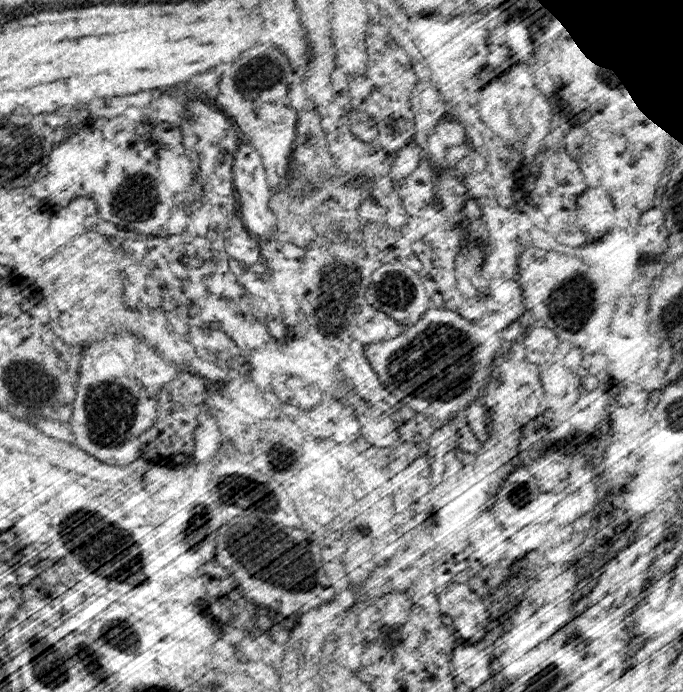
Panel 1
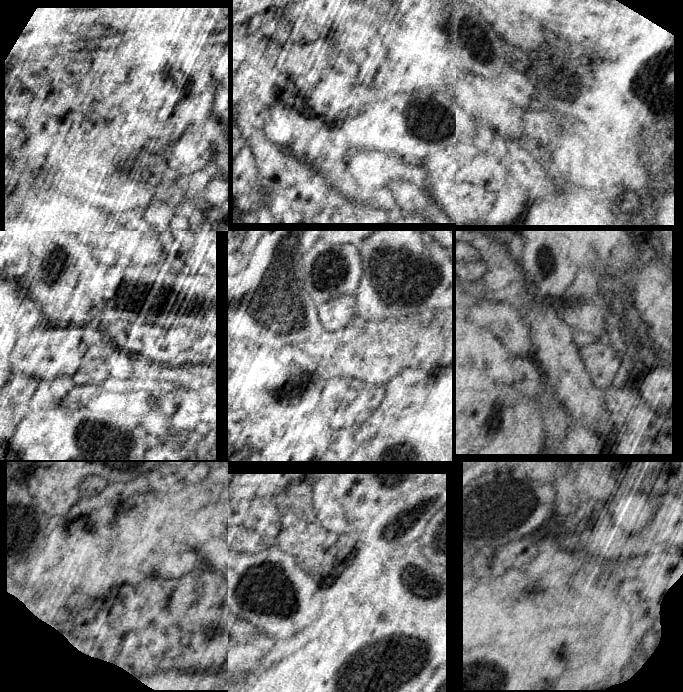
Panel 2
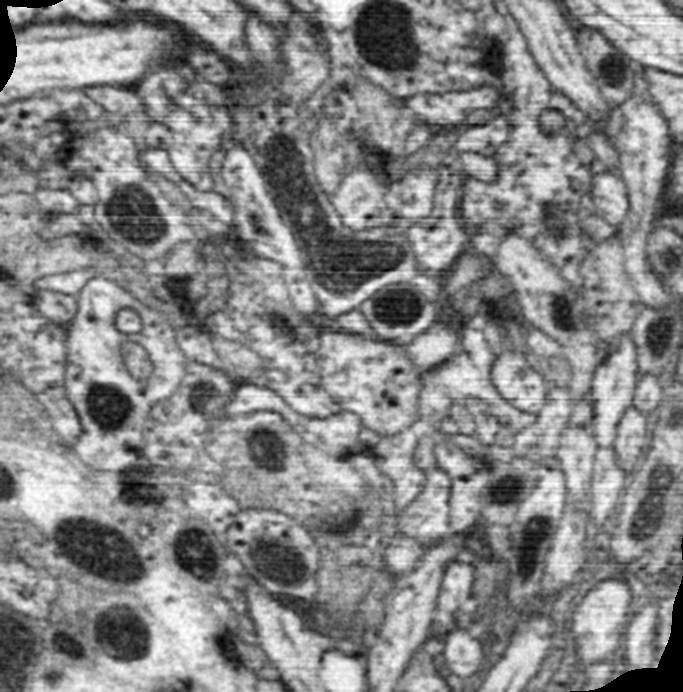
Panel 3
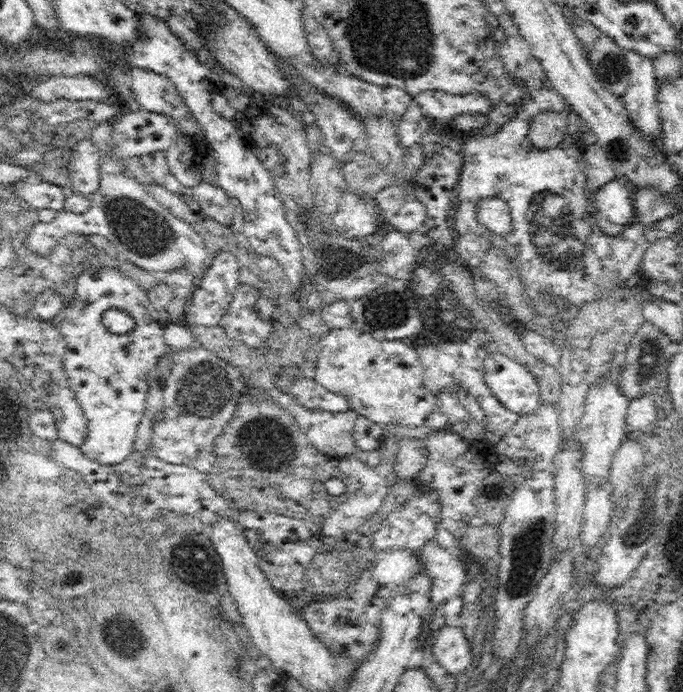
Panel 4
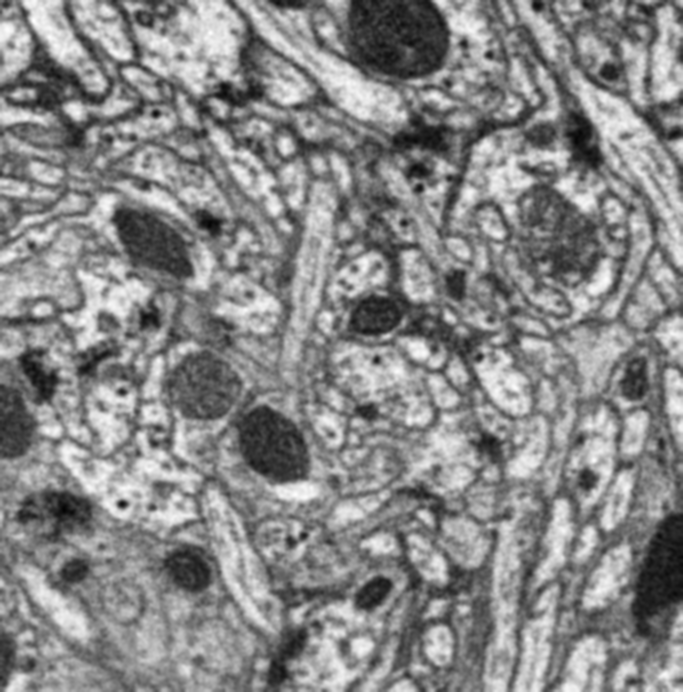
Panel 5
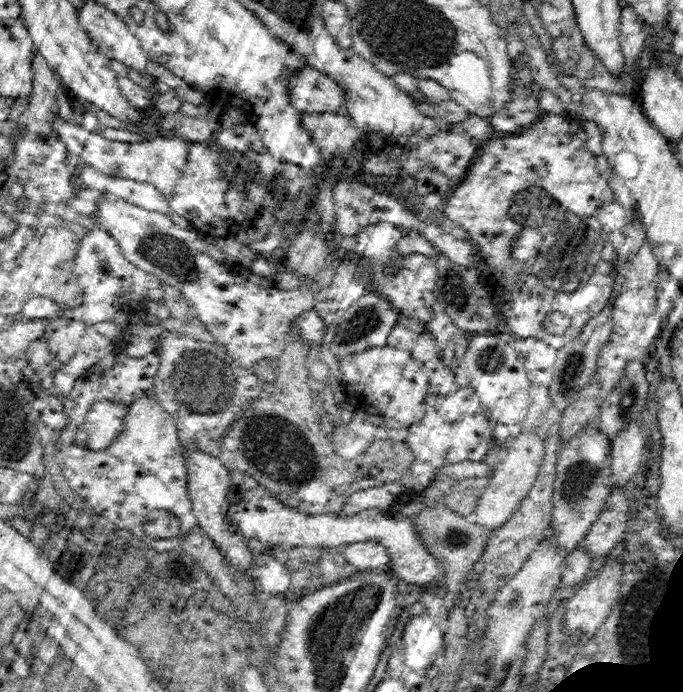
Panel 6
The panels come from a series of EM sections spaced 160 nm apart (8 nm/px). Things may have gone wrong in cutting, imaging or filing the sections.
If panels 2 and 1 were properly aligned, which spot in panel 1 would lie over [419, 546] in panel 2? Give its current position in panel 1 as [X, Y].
[227, 518]

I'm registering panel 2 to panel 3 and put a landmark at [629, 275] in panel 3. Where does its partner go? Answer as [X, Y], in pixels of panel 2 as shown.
[435, 55]

